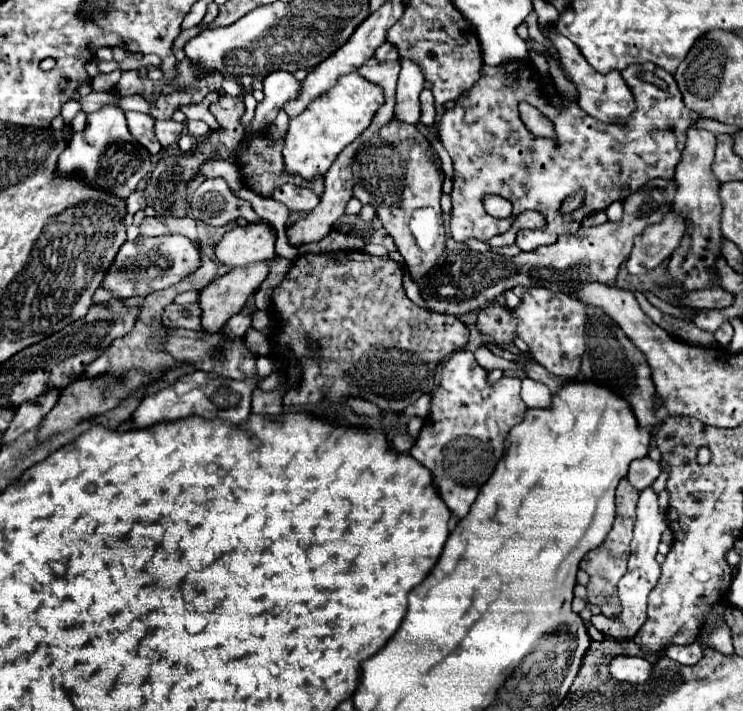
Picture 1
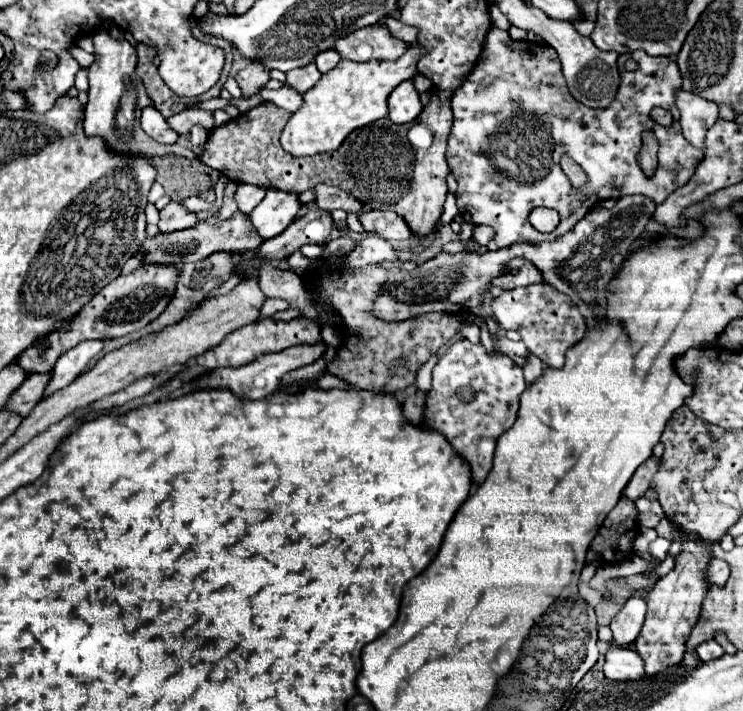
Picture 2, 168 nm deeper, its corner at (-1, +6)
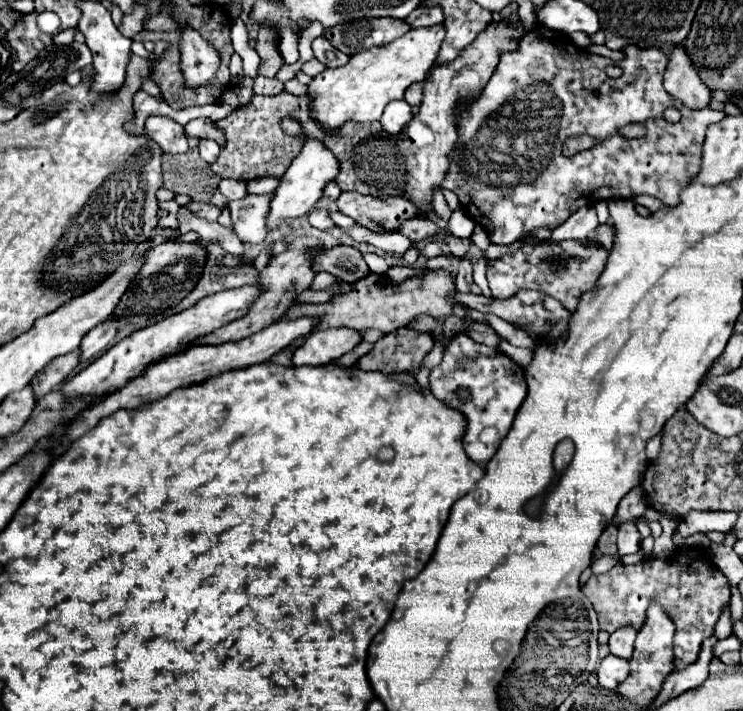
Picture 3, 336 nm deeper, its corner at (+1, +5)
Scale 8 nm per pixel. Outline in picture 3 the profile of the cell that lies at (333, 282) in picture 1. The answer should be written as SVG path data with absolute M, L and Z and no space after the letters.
M401 327L383 335L373 349L357 361L357 369L391 373L417 373L421 359L431 351L433 335L411 327Z

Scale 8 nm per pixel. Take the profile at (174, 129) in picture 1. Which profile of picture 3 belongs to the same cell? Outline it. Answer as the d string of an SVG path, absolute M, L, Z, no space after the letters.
M203 117L191 119L191 121L185 125L185 133L187 133L189 137L213 139L213 141L217 141L219 145L221 145L221 141L223 141L223 133L215 127L215 123L213 123L211 119L203 119Z

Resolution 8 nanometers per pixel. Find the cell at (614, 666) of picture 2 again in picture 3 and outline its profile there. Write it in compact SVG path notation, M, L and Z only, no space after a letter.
M607 655L599 667L597 667L597 677L599 677L599 685L605 689L617 689L629 675L629 661Z

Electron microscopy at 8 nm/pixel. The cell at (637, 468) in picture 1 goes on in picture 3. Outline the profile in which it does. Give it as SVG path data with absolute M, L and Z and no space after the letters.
M633 487L619 503L617 513L613 517L613 521L617 523L625 523L625 521L633 521L639 519L643 515L643 511L647 509L647 501L645 501L645 493L641 487Z

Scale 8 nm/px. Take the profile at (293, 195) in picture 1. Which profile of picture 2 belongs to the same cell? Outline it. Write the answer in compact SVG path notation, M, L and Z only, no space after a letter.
M319 184L319 186L315 186L315 192L317 192L317 200L315 202L317 202L317 206L321 210L327 210L327 212L345 210L345 212L353 212L353 214L367 212L367 208L363 206L361 200L357 200L355 196L351 196L349 192L341 190L341 188Z

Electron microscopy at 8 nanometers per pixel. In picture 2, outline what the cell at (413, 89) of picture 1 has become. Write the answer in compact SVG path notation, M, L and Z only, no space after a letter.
M413 80L399 84L391 94L389 94L389 114L387 118L395 124L407 124L413 122L419 112L423 110L423 104L419 100L417 90L413 88Z

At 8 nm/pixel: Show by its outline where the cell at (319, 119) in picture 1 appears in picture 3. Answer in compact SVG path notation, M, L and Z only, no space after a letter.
M443 25L411 29L401 39L385 47L373 47L353 55L343 67L325 69L309 83L307 95L311 97L311 117L321 125L325 133L337 131L345 121L379 121L389 101L403 99L403 93L411 83L423 81L427 77L443 37Z

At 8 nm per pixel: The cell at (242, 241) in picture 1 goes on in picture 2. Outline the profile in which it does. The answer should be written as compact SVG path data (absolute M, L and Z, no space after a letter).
M269 188L263 202L251 212L251 222L257 228L257 232L269 240L277 234L281 234L299 212L299 194L297 192L285 192L277 188Z

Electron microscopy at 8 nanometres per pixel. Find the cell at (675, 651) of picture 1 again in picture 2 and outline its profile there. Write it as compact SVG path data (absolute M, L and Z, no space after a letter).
M711 640L711 642L705 642L697 648L697 656L703 660L703 662L709 662L709 660L715 660L715 658L721 658L723 656L723 648Z

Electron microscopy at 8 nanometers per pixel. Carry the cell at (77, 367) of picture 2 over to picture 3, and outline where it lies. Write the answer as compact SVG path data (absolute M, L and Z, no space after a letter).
M107 321L107 323L97 325L93 331L89 331L83 337L81 345L79 345L79 363L85 363L93 355L97 355L99 351L105 351L107 345L109 345L109 341L117 333L117 327L119 327L119 321Z

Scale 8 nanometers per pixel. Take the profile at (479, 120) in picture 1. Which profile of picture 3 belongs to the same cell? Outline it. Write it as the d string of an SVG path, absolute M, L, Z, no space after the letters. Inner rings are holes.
M537 25L519 41L515 51L501 55L501 61L493 77L481 91L479 99L475 97L457 105L455 123L459 139L455 149L449 153L451 167L447 171L443 187L459 195L461 209L487 231L491 243L509 245L523 235L533 233L535 229L553 231L573 213L577 213L577 209L593 205L597 201L653 195L669 207L679 205L681 189L685 189L689 185L689 179L695 177L701 169L701 147L705 139L705 129L711 123L721 121L725 113L713 111L709 107L701 111L689 111L677 99L673 99L663 89L663 71L669 59L661 49L643 49L628 45L623 52L625 57L614 62L623 69L623 75L615 79L609 78L605 67L613 65L611 59L589 57L581 49L577 49L567 35ZM597 87L599 93L593 95L591 89ZM669 107L681 111L683 117L679 123L669 123L663 119L663 111ZM629 123L643 123L647 127L647 137L623 137L619 129ZM577 135L591 135L599 141L589 151L581 151L571 159L563 157L563 143L567 141L567 137ZM513 163L515 177L499 177L501 173L509 171Z

